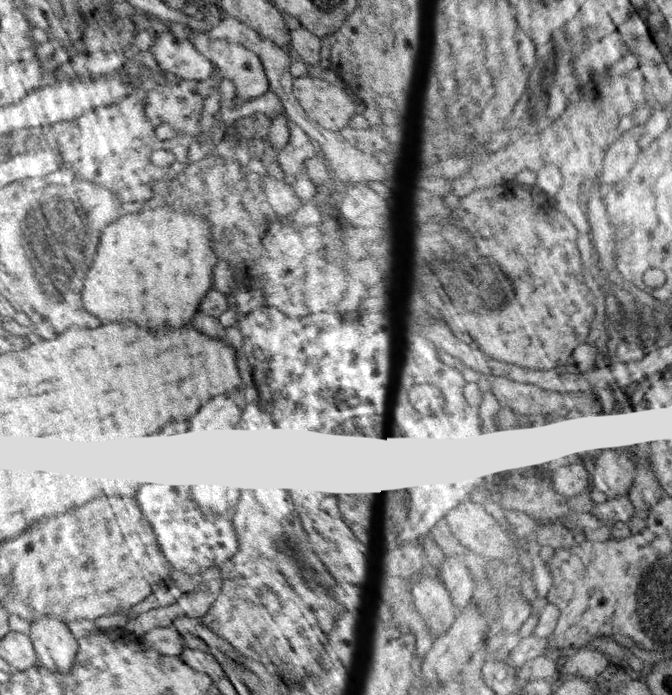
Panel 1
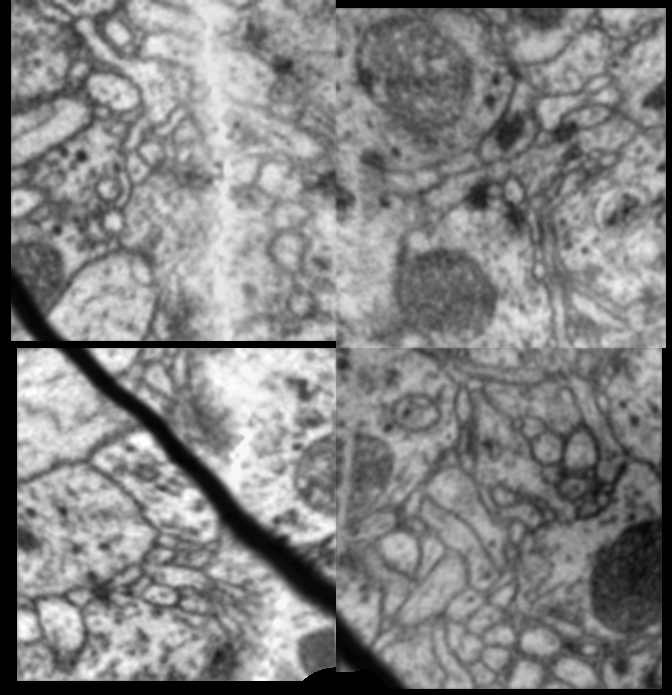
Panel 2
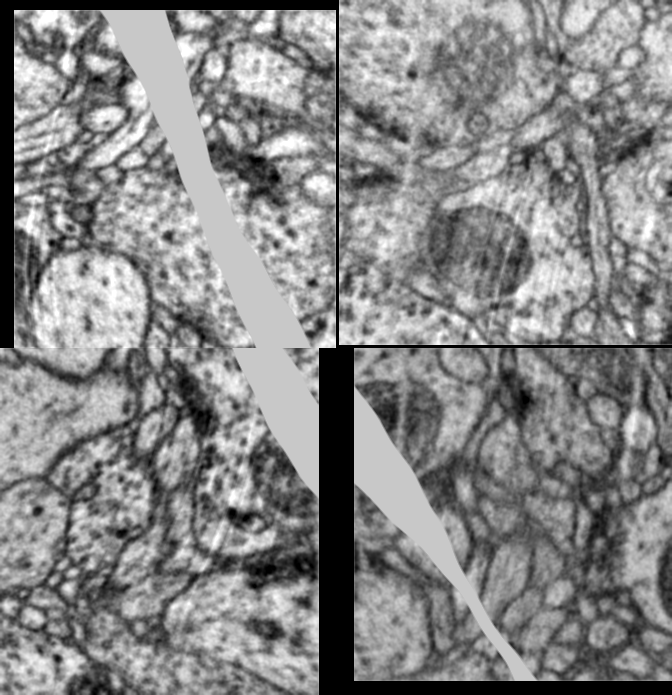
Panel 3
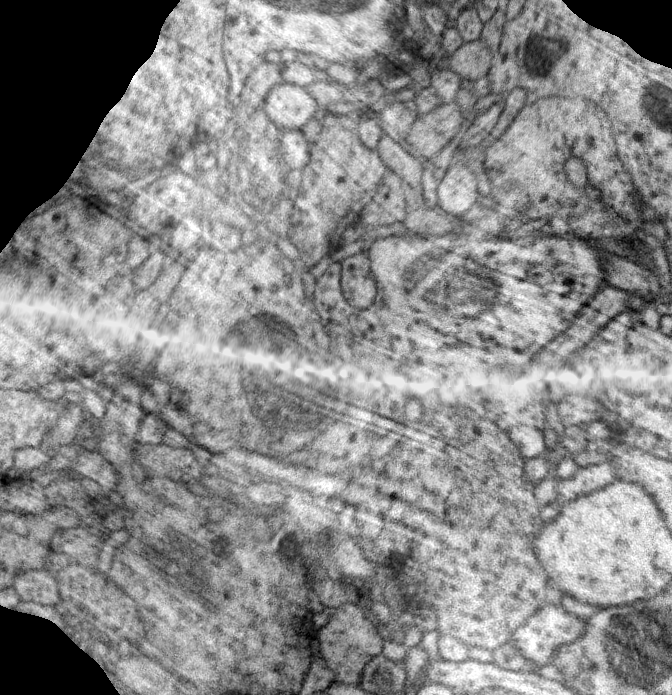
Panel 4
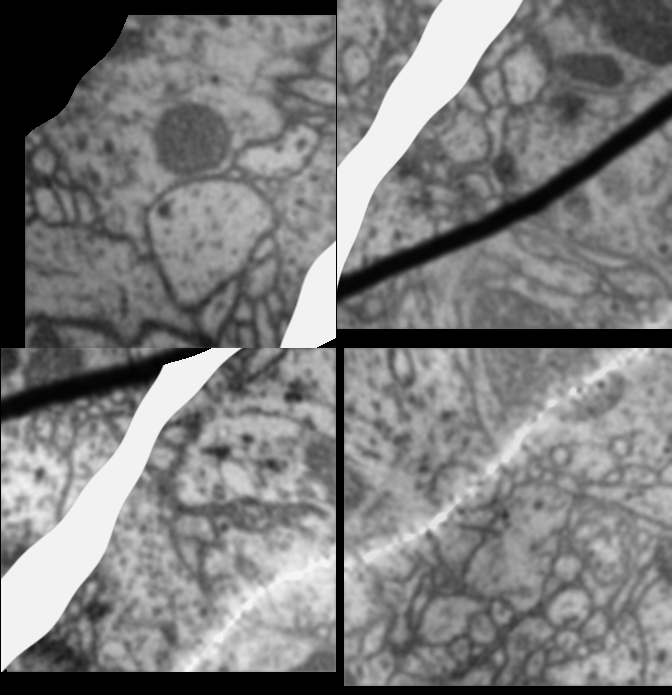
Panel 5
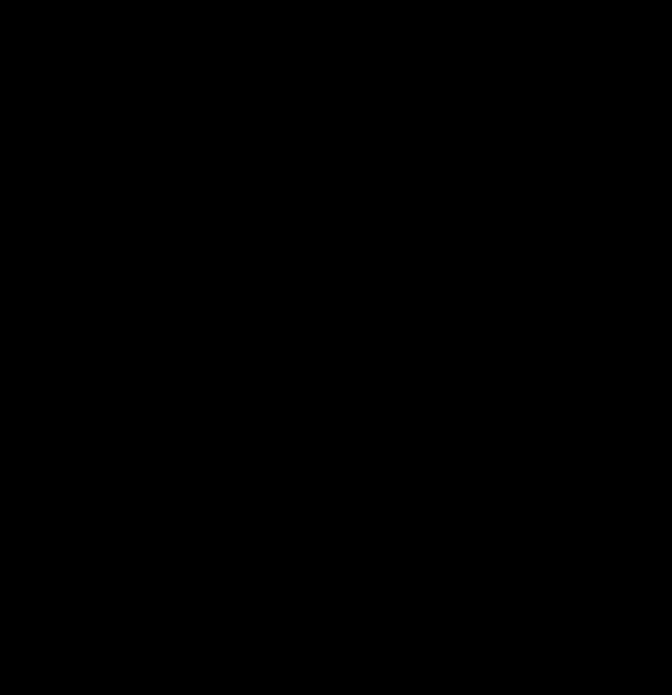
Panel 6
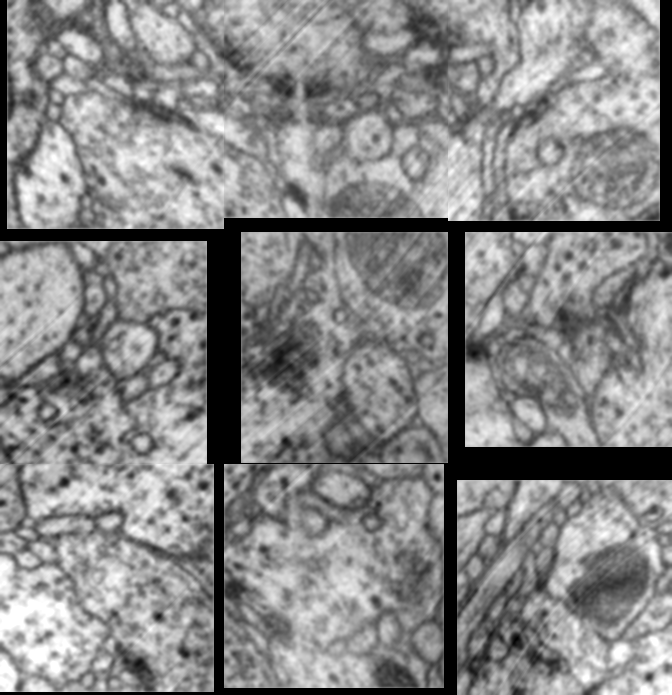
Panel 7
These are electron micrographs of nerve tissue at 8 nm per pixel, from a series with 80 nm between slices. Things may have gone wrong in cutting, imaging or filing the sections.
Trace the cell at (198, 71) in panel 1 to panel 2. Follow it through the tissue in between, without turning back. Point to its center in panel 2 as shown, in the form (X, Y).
(106, 89)

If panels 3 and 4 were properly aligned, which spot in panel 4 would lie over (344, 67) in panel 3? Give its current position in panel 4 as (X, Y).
(288, 613)

